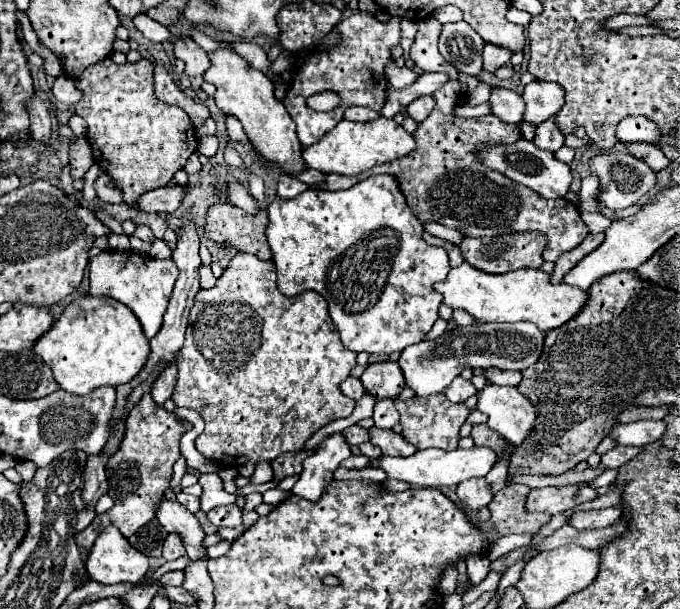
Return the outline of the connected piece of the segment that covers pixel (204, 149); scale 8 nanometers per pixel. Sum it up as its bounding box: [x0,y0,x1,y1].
[196,136,219,158]

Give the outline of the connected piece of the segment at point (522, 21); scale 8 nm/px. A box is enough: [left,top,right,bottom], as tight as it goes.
[506,7,532,27]

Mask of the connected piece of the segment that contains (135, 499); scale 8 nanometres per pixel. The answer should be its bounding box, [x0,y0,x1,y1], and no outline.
[74,393,192,553]

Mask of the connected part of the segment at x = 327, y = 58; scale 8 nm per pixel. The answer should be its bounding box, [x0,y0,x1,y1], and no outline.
[284,13,400,147]

